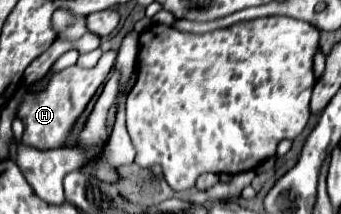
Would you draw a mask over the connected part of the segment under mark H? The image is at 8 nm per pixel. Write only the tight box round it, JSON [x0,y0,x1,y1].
[18,50,116,150]

